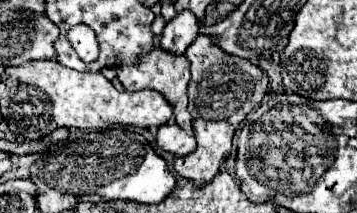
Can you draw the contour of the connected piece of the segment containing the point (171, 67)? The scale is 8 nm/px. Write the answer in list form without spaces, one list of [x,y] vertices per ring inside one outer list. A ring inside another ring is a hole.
[[[160,47],[152,49],[152,53],[140,57],[140,65],[122,65],[116,69],[118,79],[124,85],[126,91],[140,91],[140,89],[154,89],[166,97],[166,101],[172,105],[176,125],[180,125],[188,135],[192,135],[192,119],[188,113],[188,95],[186,87],[190,81],[190,69],[188,59],[184,55],[172,55],[168,51],[160,51]]]

